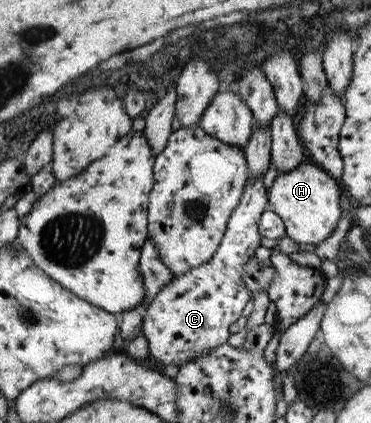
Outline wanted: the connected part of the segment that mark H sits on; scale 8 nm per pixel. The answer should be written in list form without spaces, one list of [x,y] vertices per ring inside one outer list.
[[[309,158],[288,172],[279,172],[266,191],[268,207],[283,221],[285,235],[298,245],[307,244],[314,248],[333,231],[341,215],[341,192],[339,180],[332,178]]]

